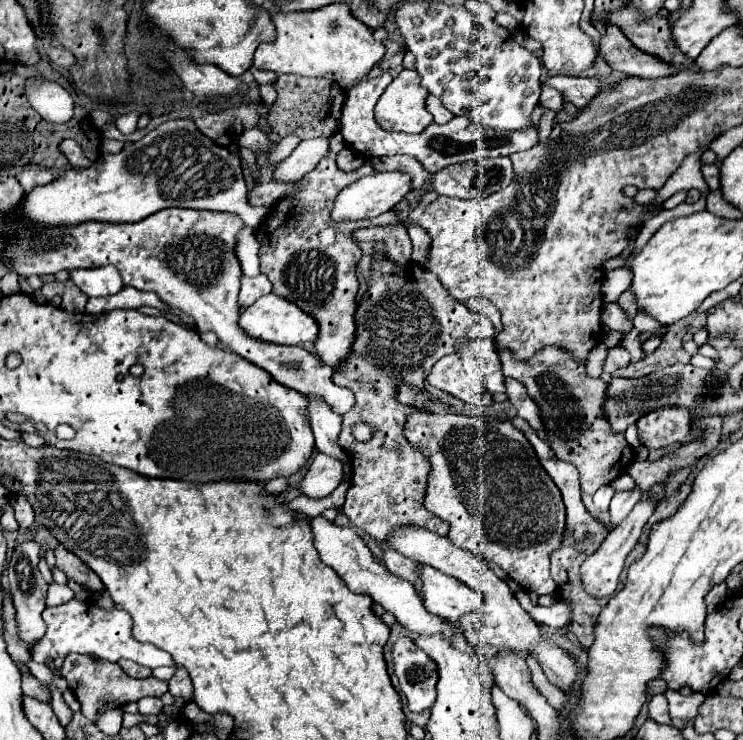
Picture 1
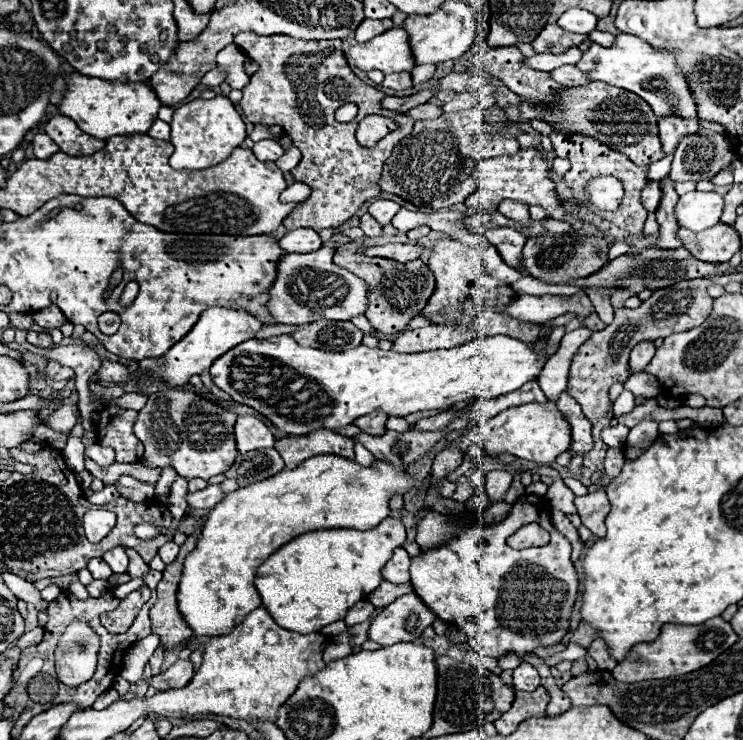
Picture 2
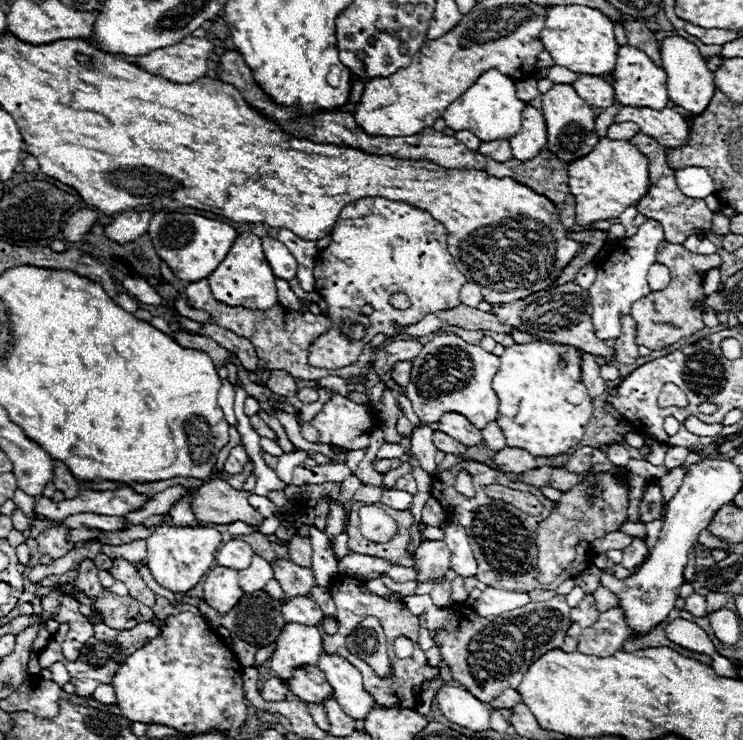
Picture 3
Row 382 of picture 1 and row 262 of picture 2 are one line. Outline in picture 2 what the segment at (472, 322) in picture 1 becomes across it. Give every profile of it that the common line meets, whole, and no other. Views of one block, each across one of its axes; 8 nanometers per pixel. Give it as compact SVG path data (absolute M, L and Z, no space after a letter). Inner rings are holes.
M356 242L342 244L336 250L334 262L342 268L348 268L368 284L368 310L366 318L370 320L372 328L382 334L398 334L406 328L406 324L420 316L420 310L426 306L430 294L434 292L434 274L430 268L420 268L422 260L414 262L394 262L388 258L366 258L364 246L356 246ZM418 266L418 268L416 268Z

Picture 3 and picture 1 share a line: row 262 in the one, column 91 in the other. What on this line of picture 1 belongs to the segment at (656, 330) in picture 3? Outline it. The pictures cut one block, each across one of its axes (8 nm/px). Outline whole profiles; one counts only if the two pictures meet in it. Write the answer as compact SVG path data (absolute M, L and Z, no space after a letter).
M82 654L66 656L66 660L60 668L60 676L68 682L70 690L74 690L74 696L82 704L84 714L92 722L108 708L116 708L116 706L124 706L128 702L136 702L142 696L162 696L164 692L168 692L168 682L164 682L164 680L158 680L154 676L148 676L144 680L136 680L136 678L130 678L122 668L118 668L118 664L112 664L106 660L94 662L90 656L82 656Z

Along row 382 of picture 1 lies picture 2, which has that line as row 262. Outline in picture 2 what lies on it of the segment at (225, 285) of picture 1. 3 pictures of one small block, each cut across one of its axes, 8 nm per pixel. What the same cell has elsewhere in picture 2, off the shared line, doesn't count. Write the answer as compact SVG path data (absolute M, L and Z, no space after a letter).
M334 248L312 254L286 254L278 262L278 276L270 288L268 310L280 324L310 324L314 320L352 320L366 312L368 288L362 278L334 264Z

